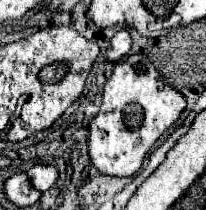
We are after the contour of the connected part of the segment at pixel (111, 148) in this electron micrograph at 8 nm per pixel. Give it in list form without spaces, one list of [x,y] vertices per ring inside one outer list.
[[[130,55],[124,63],[118,63],[106,81],[104,87],[104,99],[100,105],[100,113],[94,117],[89,125],[88,145],[90,145],[90,161],[96,165],[96,169],[104,175],[114,177],[130,177],[136,175],[142,167],[144,155],[150,151],[150,147],[178,121],[180,113],[186,109],[186,99],[180,91],[174,91],[166,79],[162,79],[160,71],[154,67],[154,63],[146,55]]]

